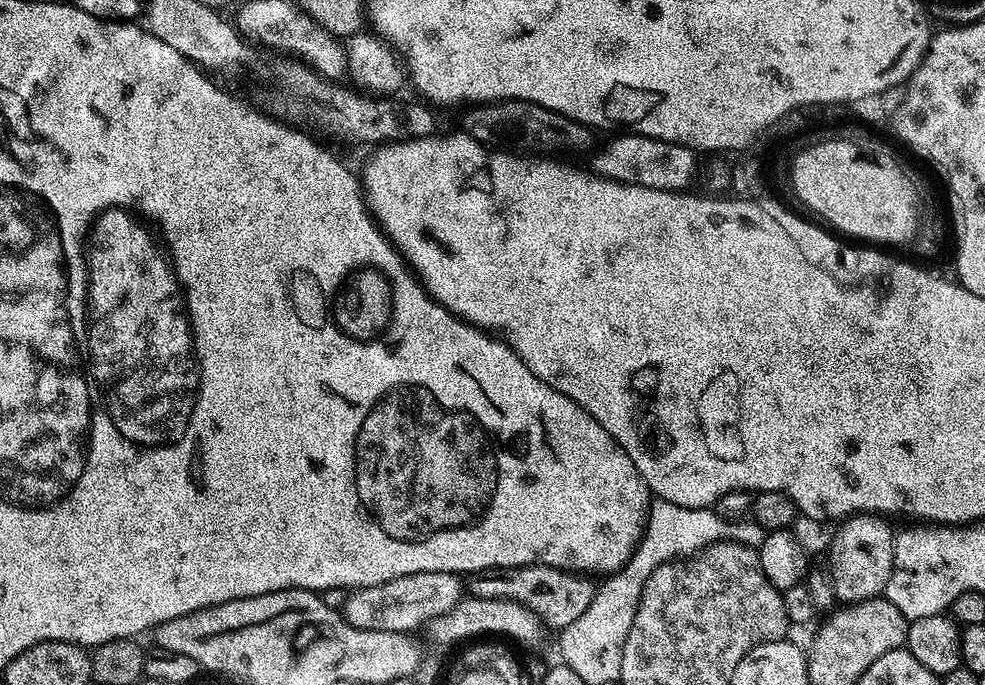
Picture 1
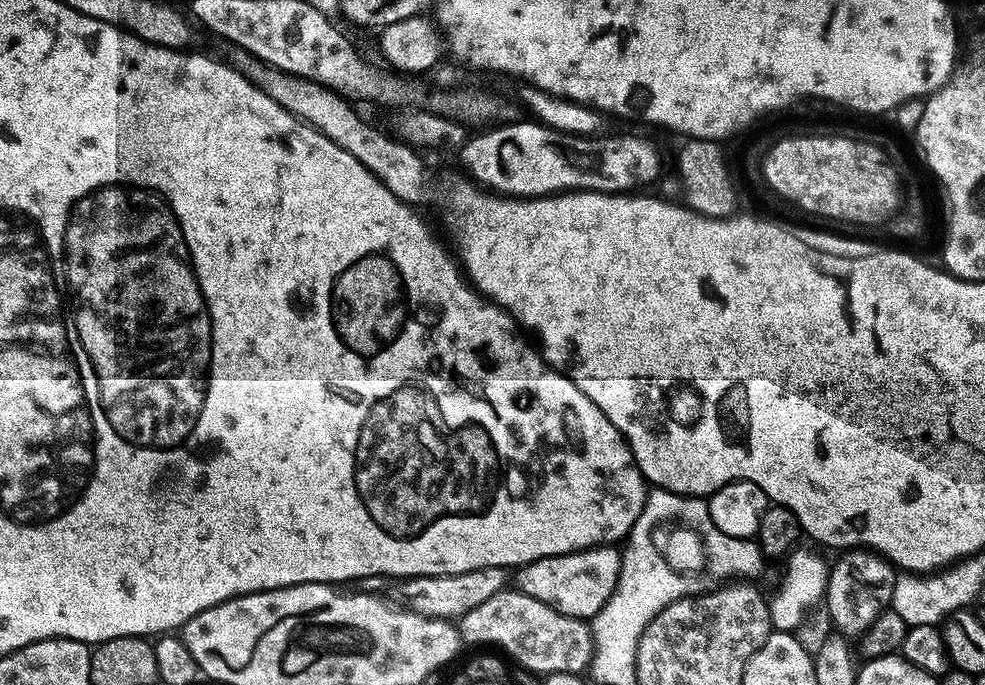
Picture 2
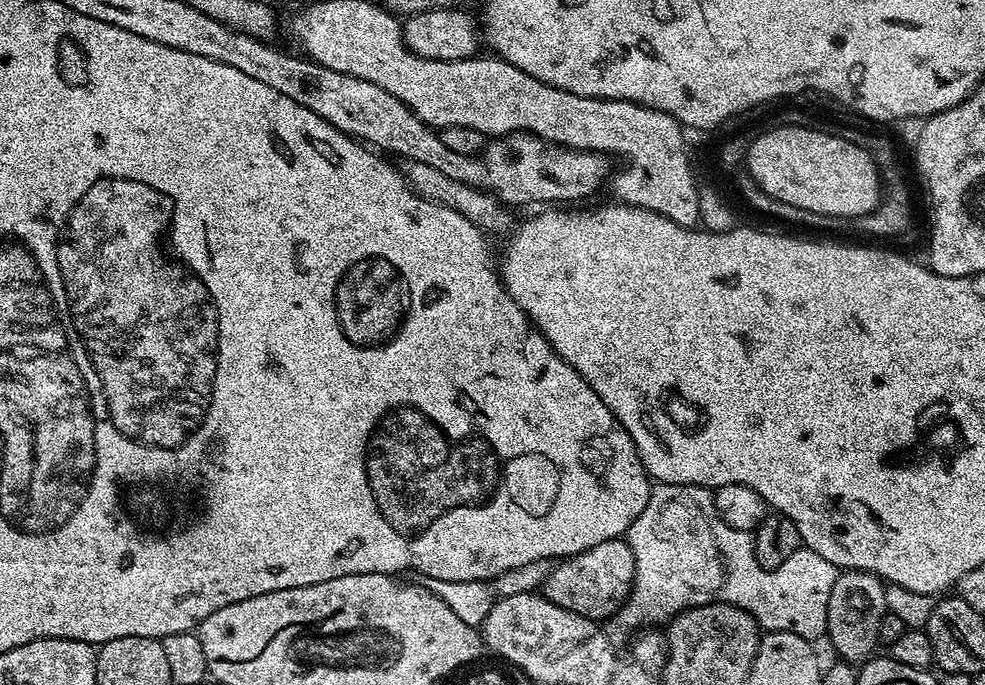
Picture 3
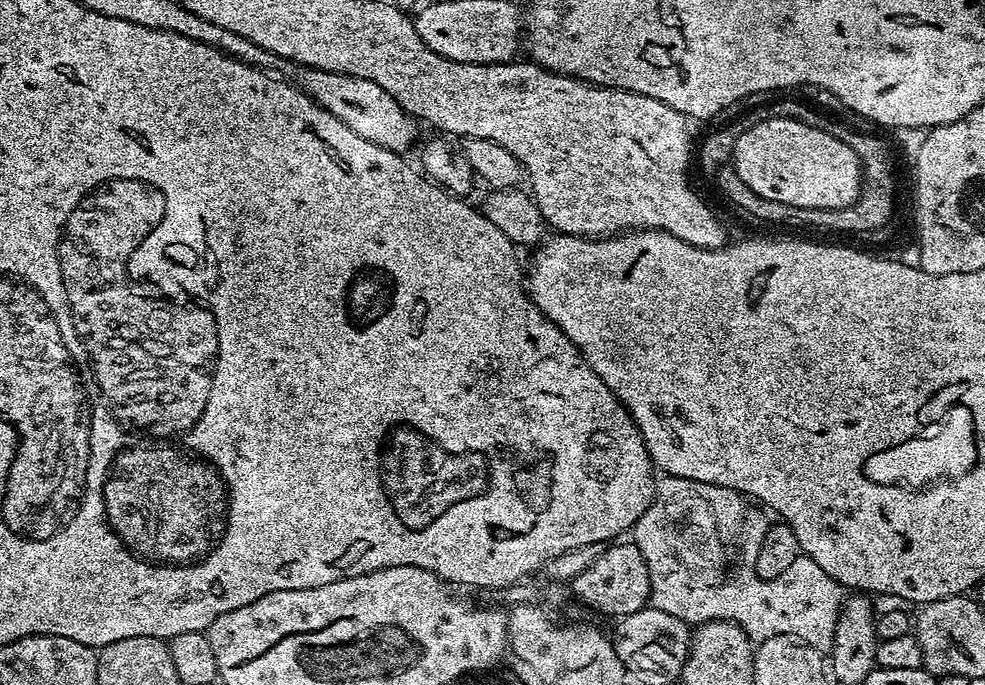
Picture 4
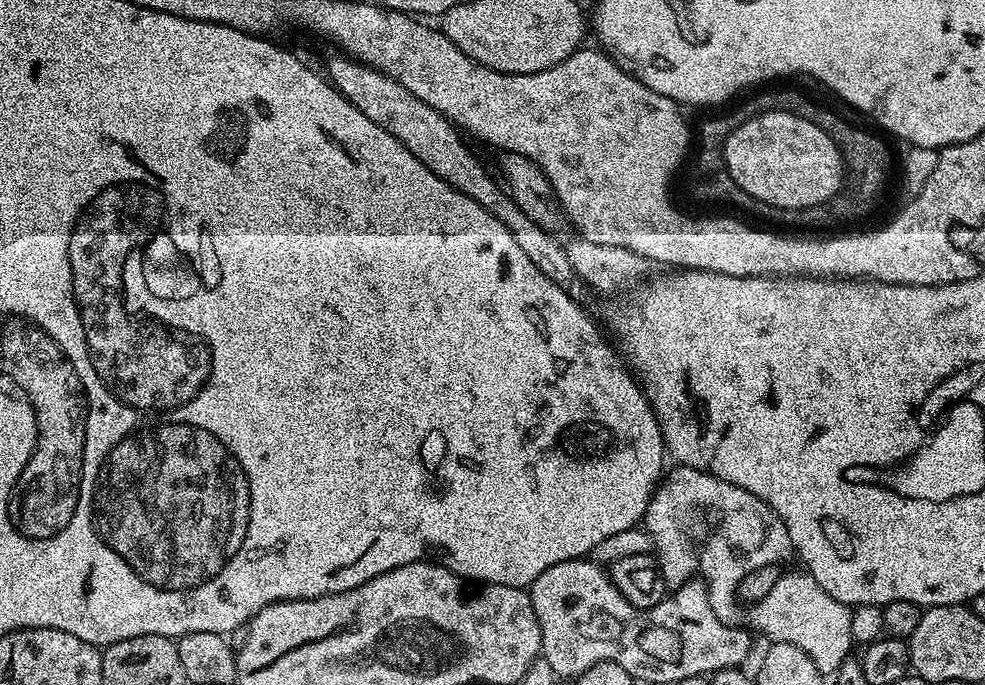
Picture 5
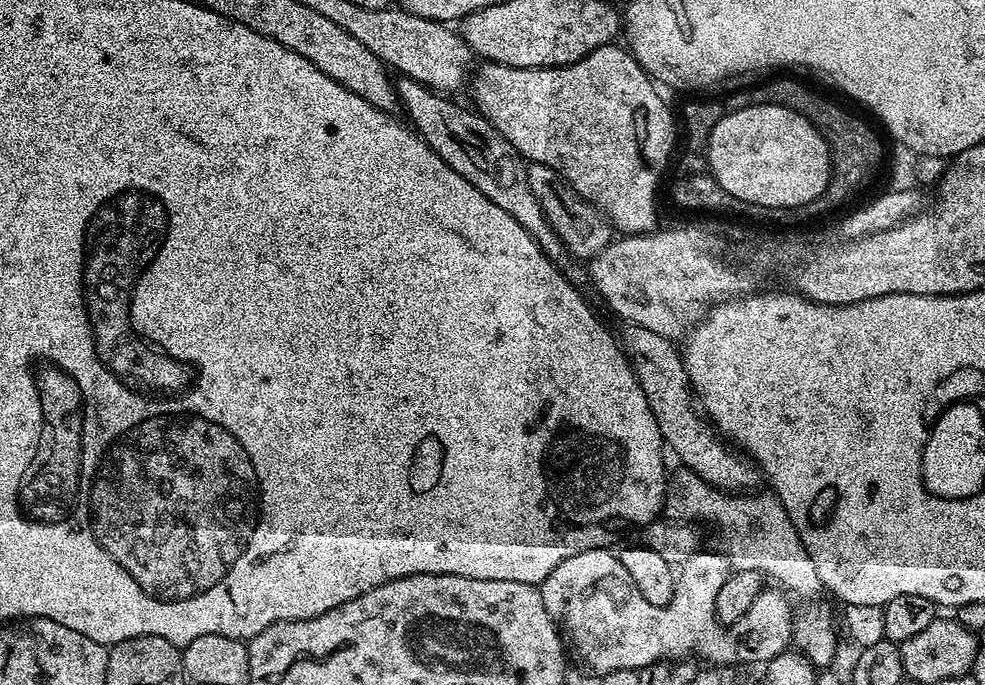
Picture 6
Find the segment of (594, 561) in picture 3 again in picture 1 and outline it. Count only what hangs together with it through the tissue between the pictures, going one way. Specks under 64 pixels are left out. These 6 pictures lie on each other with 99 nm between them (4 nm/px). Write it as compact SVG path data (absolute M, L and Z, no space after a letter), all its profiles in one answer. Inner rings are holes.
M539 562L524 564L520 568L490 568L486 572L475 573L469 580L466 588L471 595L518 602L529 608L548 630L563 630L570 626L570 622L575 622L586 606L590 606L598 587L591 575L577 574L566 568L555 568Z

